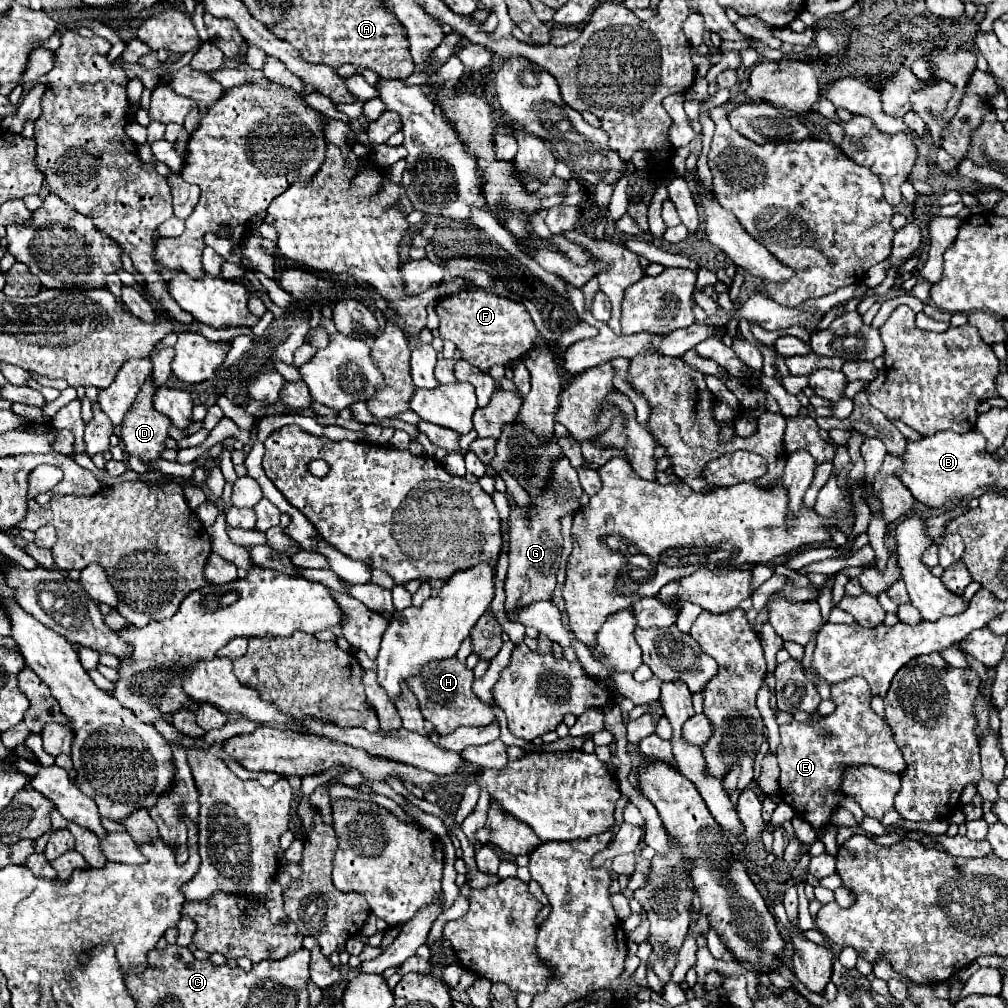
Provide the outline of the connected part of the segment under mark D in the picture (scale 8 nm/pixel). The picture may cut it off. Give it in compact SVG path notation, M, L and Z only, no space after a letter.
M148 379L120 427L120 437L126 453L140 457L146 465L160 459L162 451L166 449L168 429L172 425L166 415L160 415L154 409L152 397L154 385L152 379Z

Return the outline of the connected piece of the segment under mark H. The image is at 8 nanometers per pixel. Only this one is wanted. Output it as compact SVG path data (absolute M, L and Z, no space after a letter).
M452 657L448 661L430 663L428 667L424 667L424 671L418 677L408 679L408 685L410 685L412 693L416 695L424 717L434 723L434 727L440 735L448 735L462 725L486 727L494 721L494 713L492 713L490 705L482 703L472 693L472 671L468 671L466 665L460 663L456 657Z

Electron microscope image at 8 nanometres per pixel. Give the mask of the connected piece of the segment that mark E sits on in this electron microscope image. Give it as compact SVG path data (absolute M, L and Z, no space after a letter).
M852 677L832 685L832 701L836 703L834 713L822 717L820 721L806 721L806 723L792 721L780 727L782 743L776 753L778 767L780 767L780 795L784 803L788 803L796 811L798 817L802 817L814 827L814 831L822 831L828 825L832 825L832 815L836 813L840 803L848 797L842 793L842 787L840 787L844 769L856 767L856 765L872 765L872 767L878 767L880 771L898 773L898 775L904 773L906 763L904 763L904 757L900 755L896 741L892 739L892 729L884 717L872 711L870 697L872 697L872 691L868 691L868 681L860 677Z

